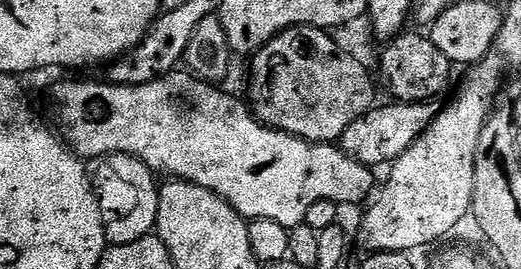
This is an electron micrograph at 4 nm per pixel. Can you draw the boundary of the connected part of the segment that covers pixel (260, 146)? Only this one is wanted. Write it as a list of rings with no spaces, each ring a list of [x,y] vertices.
[[[189,71],[164,73],[142,85],[115,85],[101,81],[62,81],[50,97],[57,132],[79,157],[89,159],[109,153],[127,153],[140,159],[155,174],[190,181],[224,199],[247,219],[276,219],[286,229],[305,222],[308,207],[317,201],[336,201],[339,206],[365,202],[375,192],[376,181],[367,166],[343,153],[334,143],[315,143],[262,124],[245,100],[237,101],[214,83]]]

